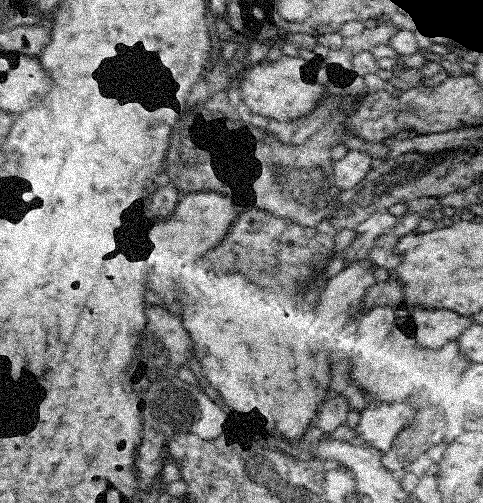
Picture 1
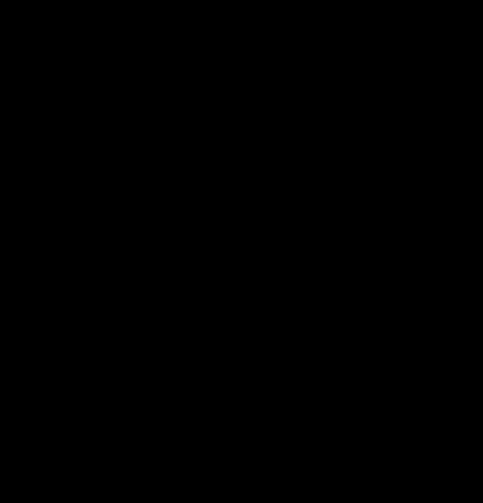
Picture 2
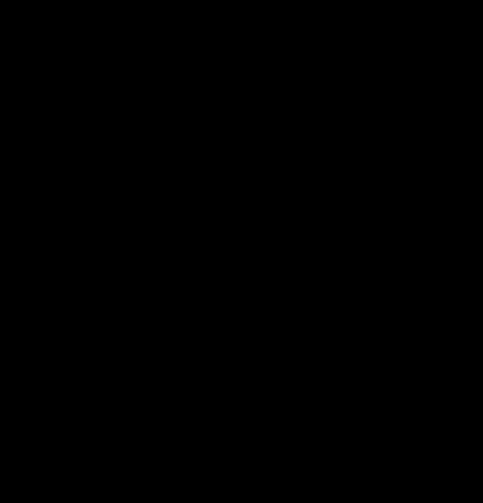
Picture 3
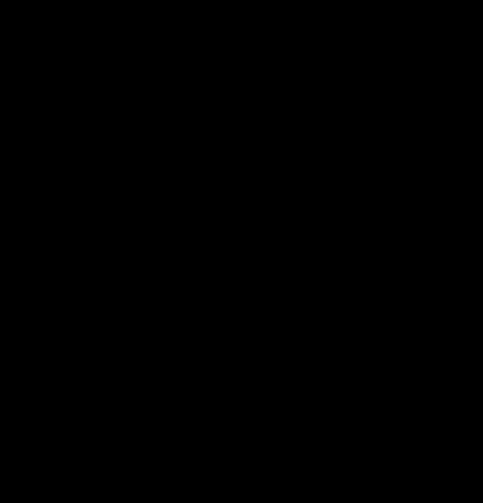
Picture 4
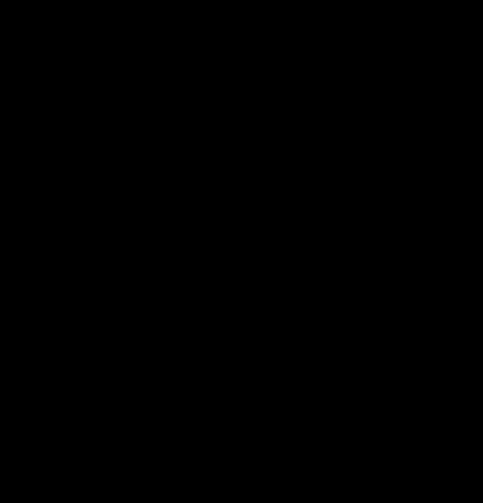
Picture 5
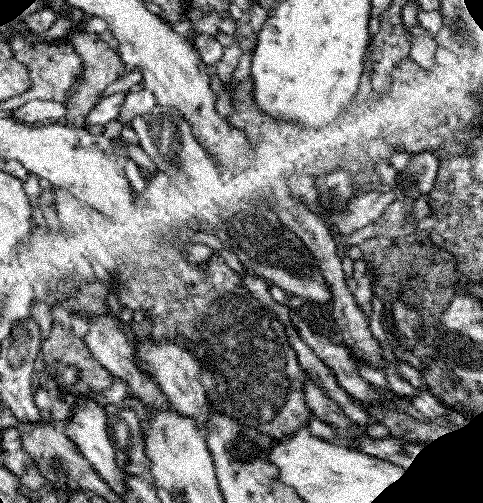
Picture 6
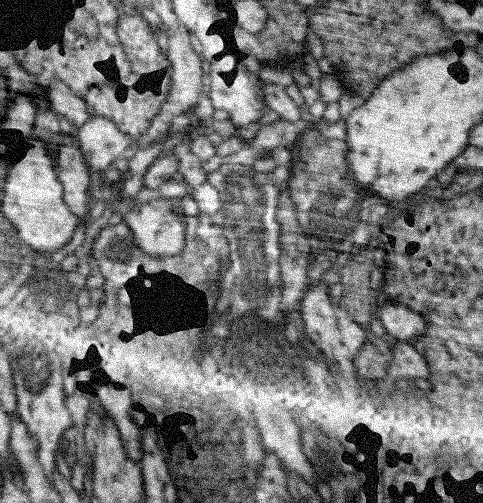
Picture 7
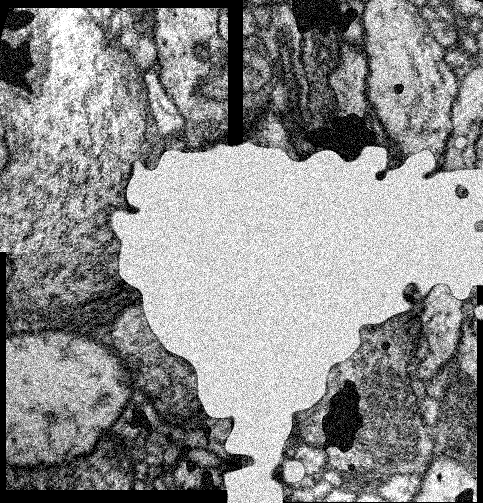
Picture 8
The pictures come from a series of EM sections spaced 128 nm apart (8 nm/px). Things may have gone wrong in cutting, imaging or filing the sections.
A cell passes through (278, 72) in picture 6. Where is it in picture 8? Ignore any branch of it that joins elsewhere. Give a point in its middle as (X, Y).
(42, 399)

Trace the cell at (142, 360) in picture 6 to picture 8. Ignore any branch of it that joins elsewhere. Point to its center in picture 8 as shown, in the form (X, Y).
(442, 318)

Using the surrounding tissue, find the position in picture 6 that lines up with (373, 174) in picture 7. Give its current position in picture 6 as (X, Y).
(302, 91)

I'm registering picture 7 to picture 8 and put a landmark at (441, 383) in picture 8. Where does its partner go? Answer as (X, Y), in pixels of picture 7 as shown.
(71, 280)

